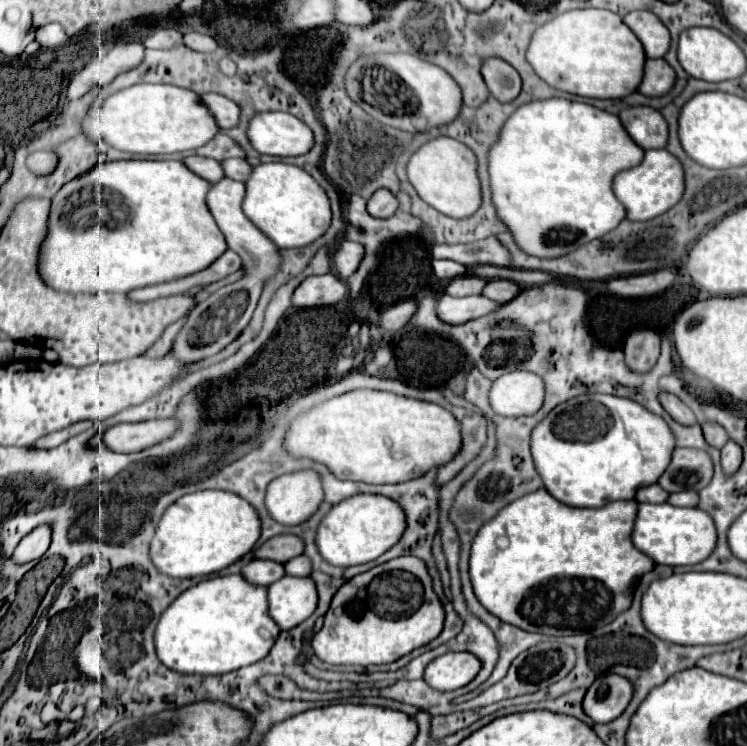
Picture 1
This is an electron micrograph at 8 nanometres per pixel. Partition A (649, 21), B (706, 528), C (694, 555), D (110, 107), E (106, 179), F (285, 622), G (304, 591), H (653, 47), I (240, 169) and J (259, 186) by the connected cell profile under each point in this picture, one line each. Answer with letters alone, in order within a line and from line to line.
A H
B C
D
E
F G
I
J

